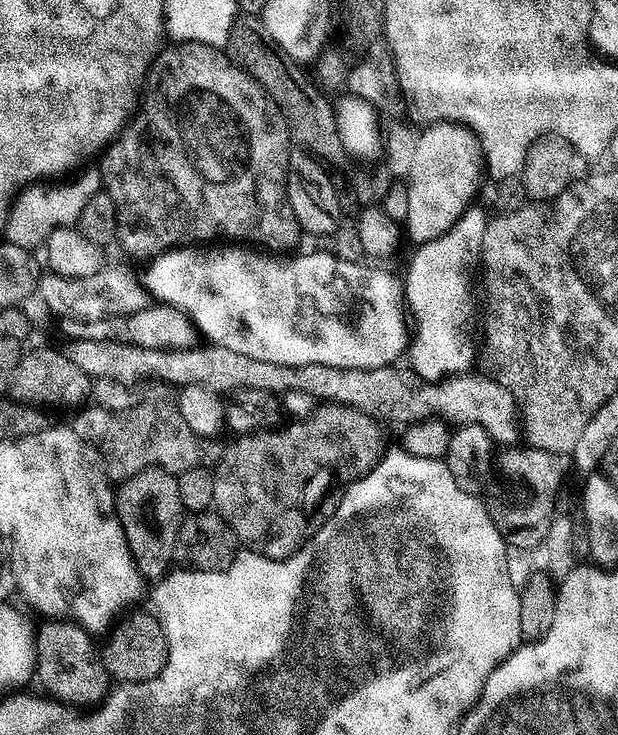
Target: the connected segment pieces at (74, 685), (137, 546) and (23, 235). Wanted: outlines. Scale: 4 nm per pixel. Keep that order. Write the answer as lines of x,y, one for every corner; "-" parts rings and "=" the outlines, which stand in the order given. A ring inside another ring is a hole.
63,618
49,619
44,622
44,625
36,628
36,671
34,676
37,681
40,679
41,686
45,688
43,691
51,699
59,700
60,703
77,710
88,710
93,706
103,704
104,697
110,691
110,677
104,664
100,661
98,644
96,648
95,642
92,640
95,640
93,633
80,627
79,624
=
164,468
138,470
138,474
119,481
115,494
116,513
122,522
130,554
145,581
155,582
173,567
178,530
186,515
176,476
=
99,171
84,172
77,180
69,184
62,184
58,188
52,186
30,186
12,203
12,209
8,212
8,221
2,226
3,239
14,246
22,246
29,250
43,245
48,236
59,228
71,228
76,223
78,214
82,214
86,202
94,198
94,194
101,191
-
44,187
44,188
40,188

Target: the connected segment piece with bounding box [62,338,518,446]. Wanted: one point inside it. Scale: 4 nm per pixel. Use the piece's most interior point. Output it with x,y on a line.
400,395

